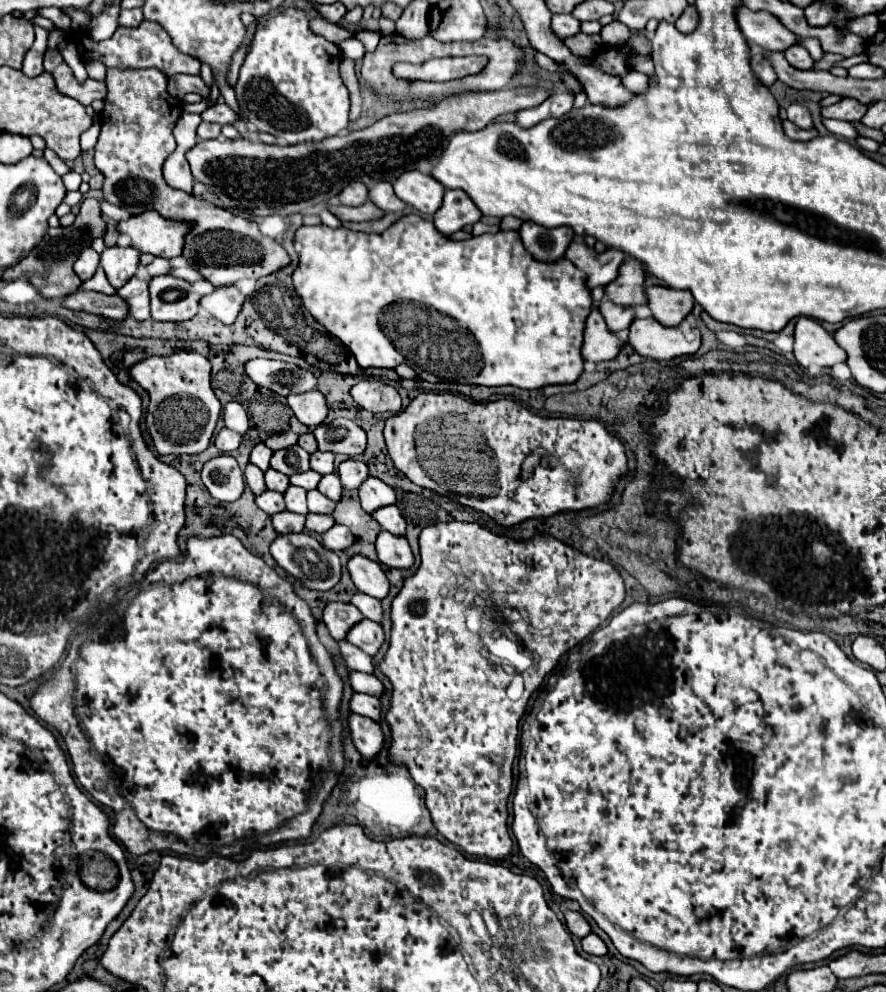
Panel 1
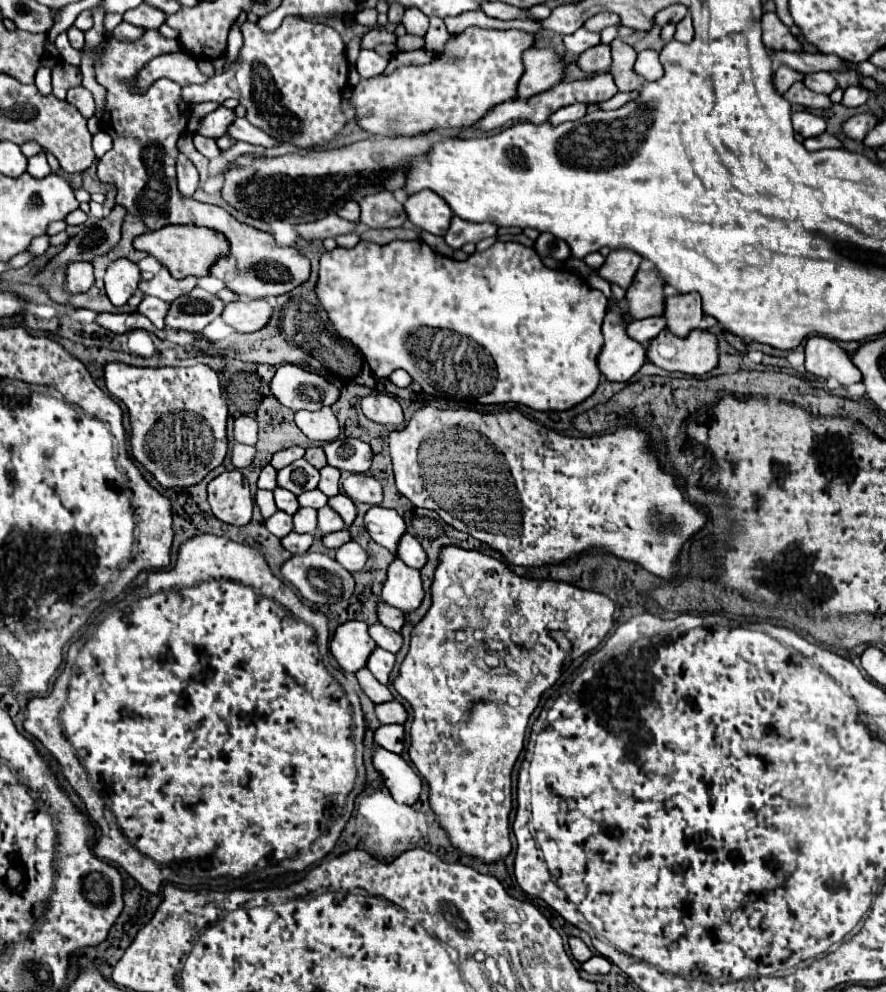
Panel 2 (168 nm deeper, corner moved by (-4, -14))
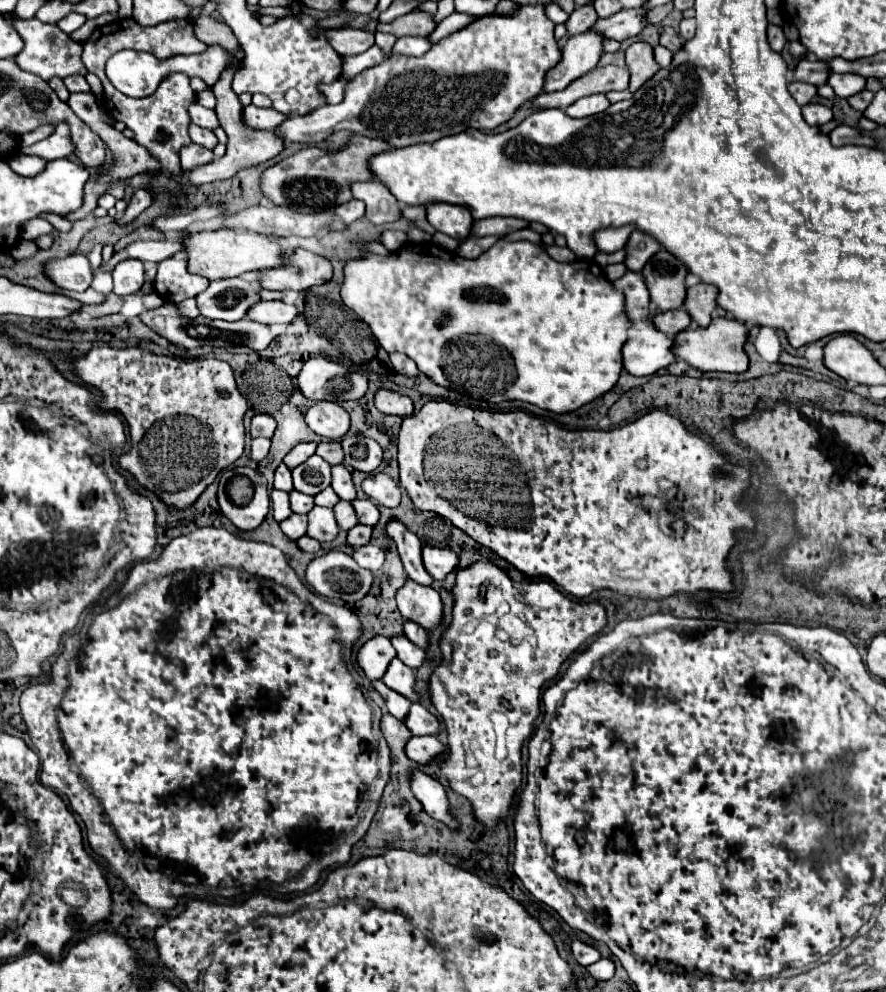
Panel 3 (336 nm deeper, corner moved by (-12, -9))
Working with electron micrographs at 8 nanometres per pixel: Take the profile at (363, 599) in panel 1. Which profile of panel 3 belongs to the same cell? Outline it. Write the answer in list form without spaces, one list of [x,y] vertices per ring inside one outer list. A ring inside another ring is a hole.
[[[394,635],[394,637],[390,637],[390,643],[394,645],[394,649],[396,649],[396,657],[402,661],[402,663],[406,663],[408,667],[412,667],[412,669],[418,669],[420,665],[422,665],[422,661],[424,661],[424,657],[426,657],[426,653],[424,653],[424,649],[420,649],[418,645],[414,645],[412,641],[408,641],[408,637],[406,635]]]

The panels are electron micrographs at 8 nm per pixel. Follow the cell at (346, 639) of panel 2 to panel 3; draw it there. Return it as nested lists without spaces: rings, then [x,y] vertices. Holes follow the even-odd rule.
[[[374,635],[372,639],[368,639],[356,655],[358,665],[364,669],[368,679],[380,679],[382,673],[386,671],[388,663],[396,657],[394,647],[390,645],[388,637],[382,635]]]

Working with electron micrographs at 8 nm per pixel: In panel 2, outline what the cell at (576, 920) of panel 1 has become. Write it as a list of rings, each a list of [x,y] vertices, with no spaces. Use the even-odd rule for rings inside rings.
[[[570,938],[570,940],[568,940],[568,946],[570,946],[570,954],[572,954],[572,958],[574,958],[576,962],[584,964],[586,960],[592,958],[590,948],[588,948],[580,938]]]

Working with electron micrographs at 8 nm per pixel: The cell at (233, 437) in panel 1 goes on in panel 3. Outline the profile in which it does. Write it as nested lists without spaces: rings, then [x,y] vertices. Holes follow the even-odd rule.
[[[258,437],[258,439],[252,439],[252,447],[250,447],[250,459],[252,461],[262,461],[266,455],[268,455],[268,449],[270,449],[270,439],[264,439],[264,437]]]

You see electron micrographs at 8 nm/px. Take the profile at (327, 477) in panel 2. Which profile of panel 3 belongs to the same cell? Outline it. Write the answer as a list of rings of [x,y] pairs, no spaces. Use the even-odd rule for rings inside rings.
[[[334,465],[332,467],[332,489],[336,491],[336,495],[344,501],[352,501],[356,499],[356,489],[352,485],[352,477],[350,471],[344,465]]]

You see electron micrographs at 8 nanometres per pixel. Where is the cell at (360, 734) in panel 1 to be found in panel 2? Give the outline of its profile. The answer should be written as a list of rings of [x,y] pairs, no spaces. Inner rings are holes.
[[[380,746],[374,750],[374,766],[380,770],[392,798],[402,804],[414,806],[420,802],[422,780],[420,776],[402,760],[402,756],[388,752]]]

